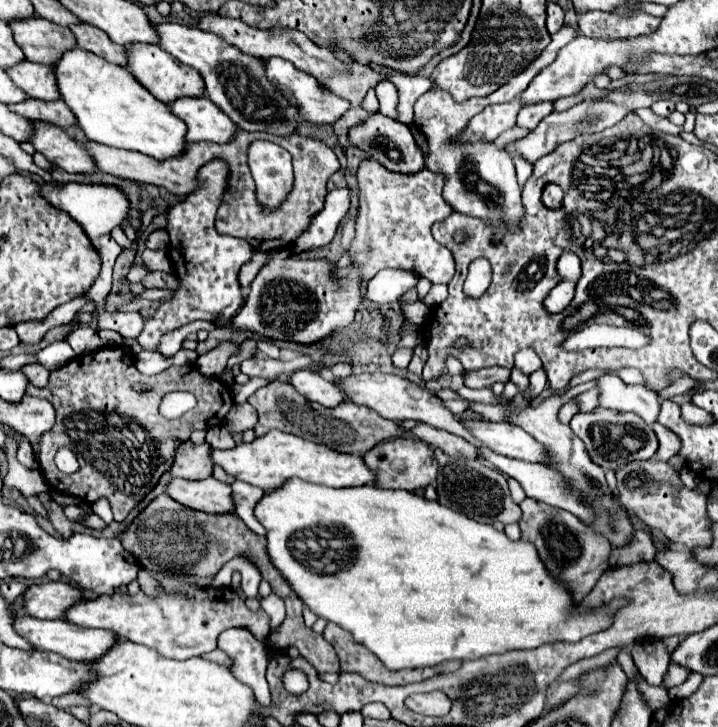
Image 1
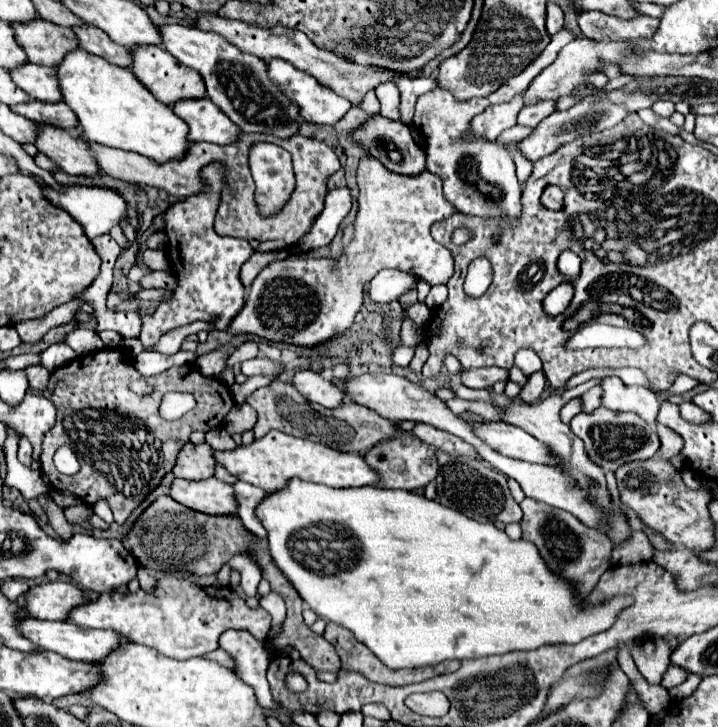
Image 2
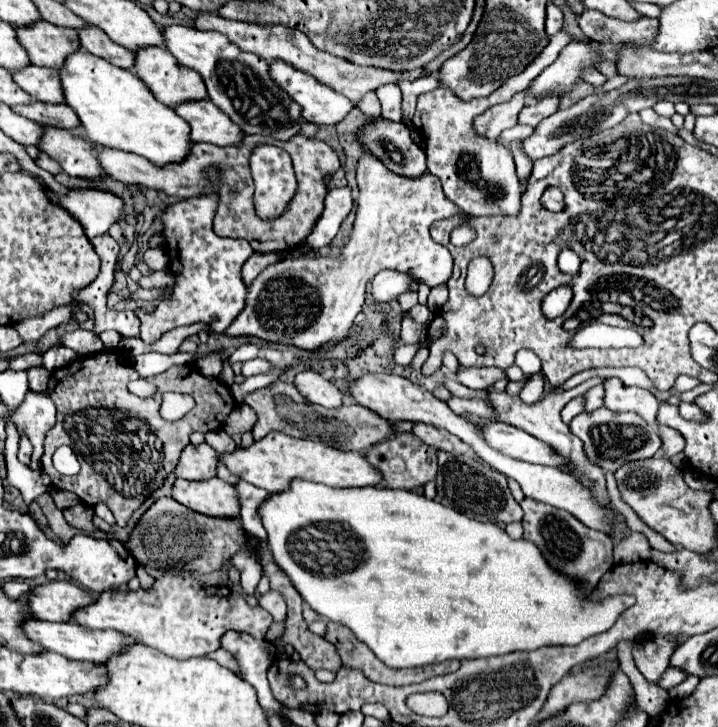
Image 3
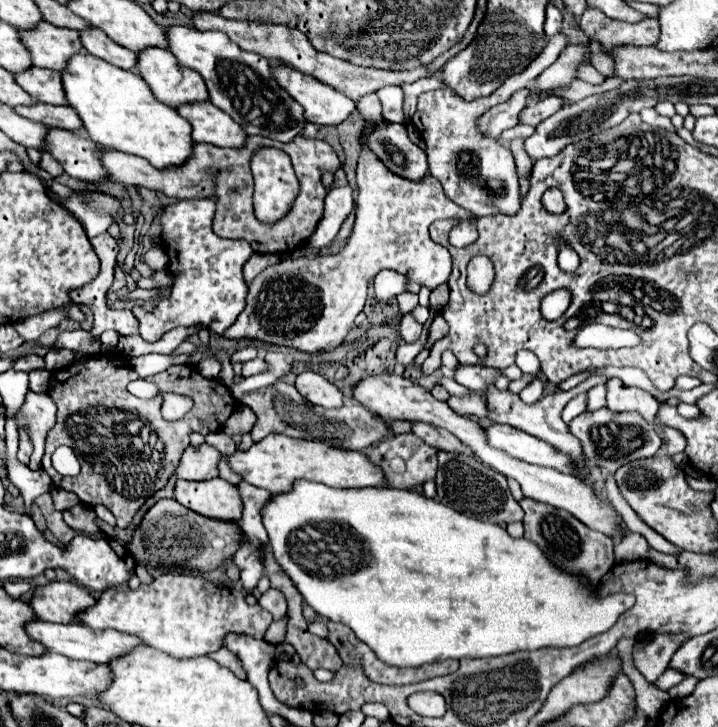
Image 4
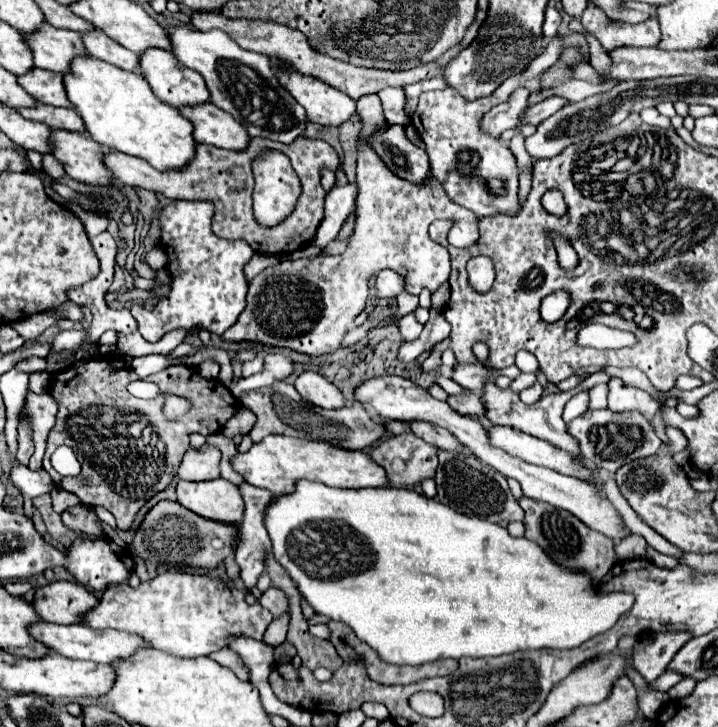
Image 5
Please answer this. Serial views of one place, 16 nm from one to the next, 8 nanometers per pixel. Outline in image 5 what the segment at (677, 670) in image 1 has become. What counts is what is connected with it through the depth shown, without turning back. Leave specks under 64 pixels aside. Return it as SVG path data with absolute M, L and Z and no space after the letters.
M664 672L662 676L658 676L652 684L648 684L652 690L658 690L658 692L668 692L676 682L680 682L682 676L676 674L676 672Z

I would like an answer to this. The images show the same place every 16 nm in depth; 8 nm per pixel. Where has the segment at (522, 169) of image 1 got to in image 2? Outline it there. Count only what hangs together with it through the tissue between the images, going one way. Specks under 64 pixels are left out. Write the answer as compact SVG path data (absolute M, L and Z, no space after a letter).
M516 150L516 154L512 154L512 158L514 158L514 162L516 162L518 180L520 180L520 184L522 184L522 182L526 182L526 178L528 178L530 172L532 172L532 162L530 162L520 150Z

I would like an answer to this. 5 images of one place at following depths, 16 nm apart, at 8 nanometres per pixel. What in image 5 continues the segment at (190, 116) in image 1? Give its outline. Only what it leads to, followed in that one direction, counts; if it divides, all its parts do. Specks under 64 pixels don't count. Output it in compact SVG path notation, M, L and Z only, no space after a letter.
M206 102L202 106L186 106L180 110L184 112L184 116L188 116L188 120L192 120L196 128L194 136L200 144L210 144L236 152L248 148L250 134L246 132L246 128L218 106Z

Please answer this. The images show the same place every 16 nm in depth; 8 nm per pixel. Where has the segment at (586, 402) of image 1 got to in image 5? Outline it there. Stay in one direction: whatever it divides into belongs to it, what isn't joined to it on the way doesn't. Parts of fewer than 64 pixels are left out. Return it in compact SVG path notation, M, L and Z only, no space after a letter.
M598 384L590 390L590 410L596 408L606 408L606 398L608 398L608 386L606 384Z

